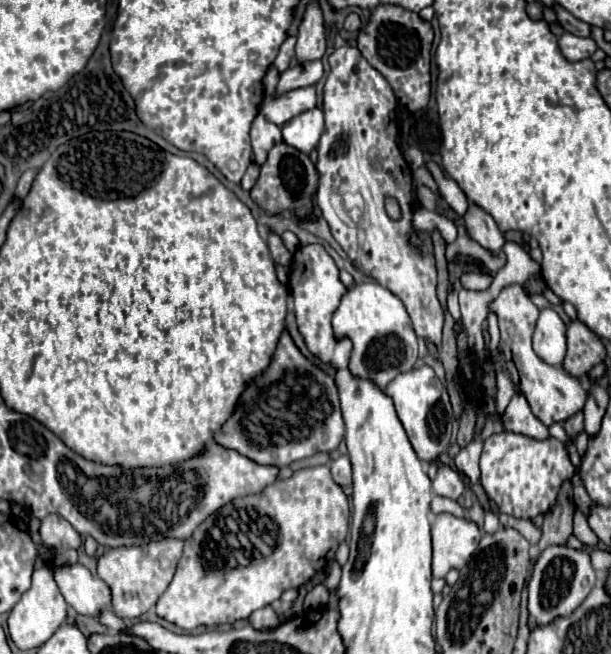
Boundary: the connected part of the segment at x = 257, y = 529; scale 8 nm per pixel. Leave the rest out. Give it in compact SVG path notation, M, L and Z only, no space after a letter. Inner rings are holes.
M328 466L298 470L290 478L266 486L260 494L250 494L222 506L184 542L186 556L182 556L174 580L160 596L156 614L184 630L246 620L254 610L278 600L284 590L306 584L320 566L326 566L330 554L334 560L340 542L348 534L348 514L348 498L332 480Z

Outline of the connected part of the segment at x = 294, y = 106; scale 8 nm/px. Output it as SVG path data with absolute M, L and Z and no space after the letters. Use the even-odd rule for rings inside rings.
M314 86L298 88L294 92L282 94L280 98L264 98L260 106L260 114L266 116L266 120L284 126L294 116L316 108L316 90Z

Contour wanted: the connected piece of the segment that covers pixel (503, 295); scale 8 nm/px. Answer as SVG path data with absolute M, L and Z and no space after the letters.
M512 284L502 288L502 292L490 302L488 312L494 312L498 316L500 344L502 344L502 350L506 350L506 368L512 374L510 378L514 380L516 390L526 396L534 416L542 420L546 426L550 426L552 422L564 422L566 418L582 410L586 402L586 390L582 388L582 384L576 378L564 374L560 366L546 364L532 350L532 332L534 332L540 310L528 298L524 286Z

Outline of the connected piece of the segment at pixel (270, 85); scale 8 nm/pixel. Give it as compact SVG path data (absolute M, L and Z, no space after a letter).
M270 66L270 70L268 70L268 74L264 76L264 92L270 96L274 90L276 90L276 84L278 84L278 70L274 68L274 66Z

